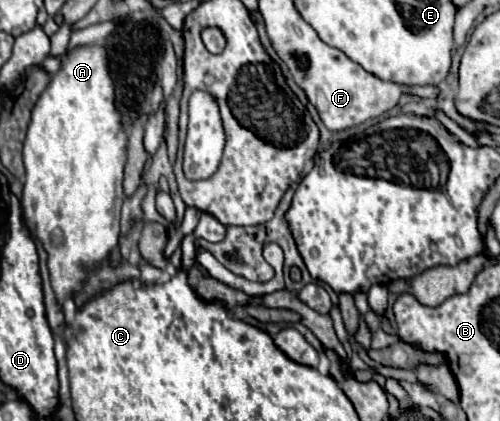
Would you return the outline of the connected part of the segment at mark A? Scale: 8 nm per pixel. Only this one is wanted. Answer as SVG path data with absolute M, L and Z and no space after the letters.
M77 46L61 58L61 68L51 82L41 92L39 100L31 110L31 122L27 128L27 138L23 146L23 162L27 170L27 180L23 188L23 216L27 224L35 224L35 236L41 238L45 250L49 252L49 272L51 284L59 298L71 296L79 290L85 278L83 266L99 264L119 240L119 216L123 194L123 168L125 168L125 146L127 132L123 128L123 118L115 106L115 82L111 78L109 52L105 46Z

